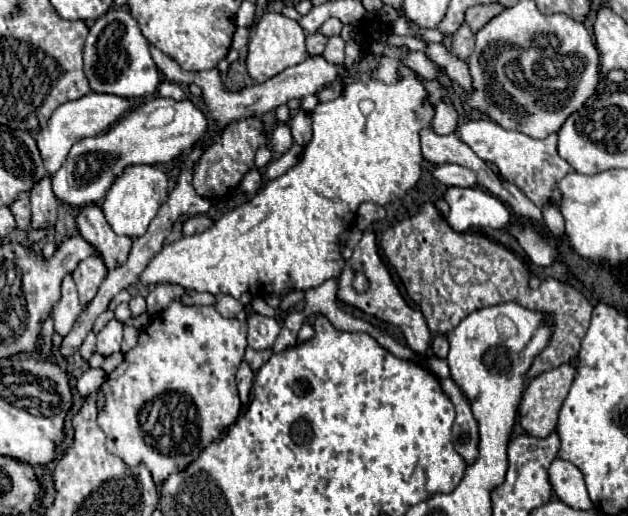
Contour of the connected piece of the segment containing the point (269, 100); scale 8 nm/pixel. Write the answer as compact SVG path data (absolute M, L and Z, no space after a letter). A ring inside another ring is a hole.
M151 46L151 56L157 64L157 68L165 74L167 80L177 82L177 84L191 84L195 82L201 90L203 90L203 102L207 108L207 118L213 120L215 130L219 132L221 128L225 128L227 124L235 122L237 118L249 118L249 116L261 116L269 110L275 110L281 104L287 104L291 98L305 98L309 94L319 92L321 88L325 88L327 84L331 84L333 80L337 80L339 76L345 74L345 66L333 66L329 62L325 62L323 56L311 56L301 64L295 64L287 70L283 70L281 74L269 78L263 84L253 84L249 88L243 88L239 92L227 92L221 84L219 78L219 70L205 70L205 72L187 72L183 70L177 62L173 62L169 56L165 56L163 52L159 52L155 46Z

